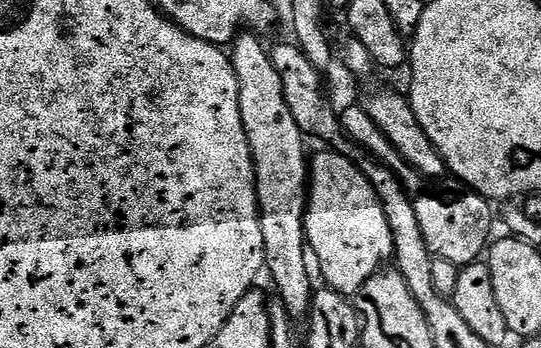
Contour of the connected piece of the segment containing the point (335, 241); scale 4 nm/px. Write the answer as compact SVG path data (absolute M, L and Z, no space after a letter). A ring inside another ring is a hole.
M336 150L325 151L315 156L313 153L308 164L306 243L316 264L318 259L322 267L325 283L350 298L361 290L364 282L379 275L386 259L393 257L394 235L361 167Z

